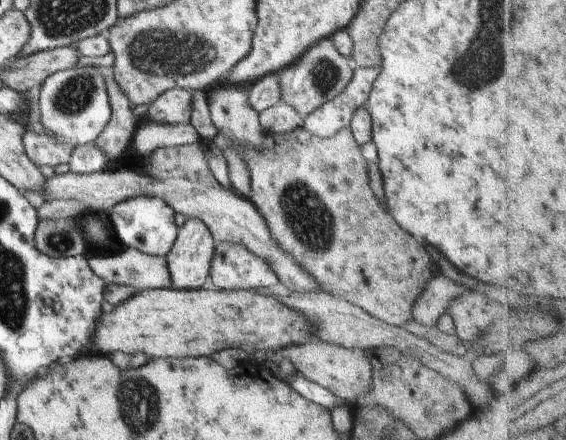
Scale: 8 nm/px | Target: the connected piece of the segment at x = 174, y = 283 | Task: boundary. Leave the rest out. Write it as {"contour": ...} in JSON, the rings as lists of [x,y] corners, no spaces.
{"contour":[[[190,217],[178,227],[171,251],[166,255],[171,274],[171,288],[192,290],[203,287],[210,275],[217,243],[199,219]]]}

